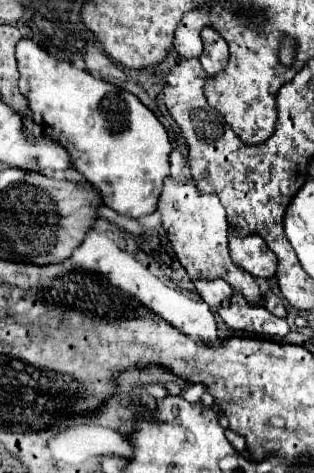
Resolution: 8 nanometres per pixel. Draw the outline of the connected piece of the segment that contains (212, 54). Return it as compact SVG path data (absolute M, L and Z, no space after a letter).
M206 27L202 31L202 41L204 41L204 51L200 55L202 67L208 75L216 75L220 73L226 63L228 63L228 47L226 41L210 27Z

